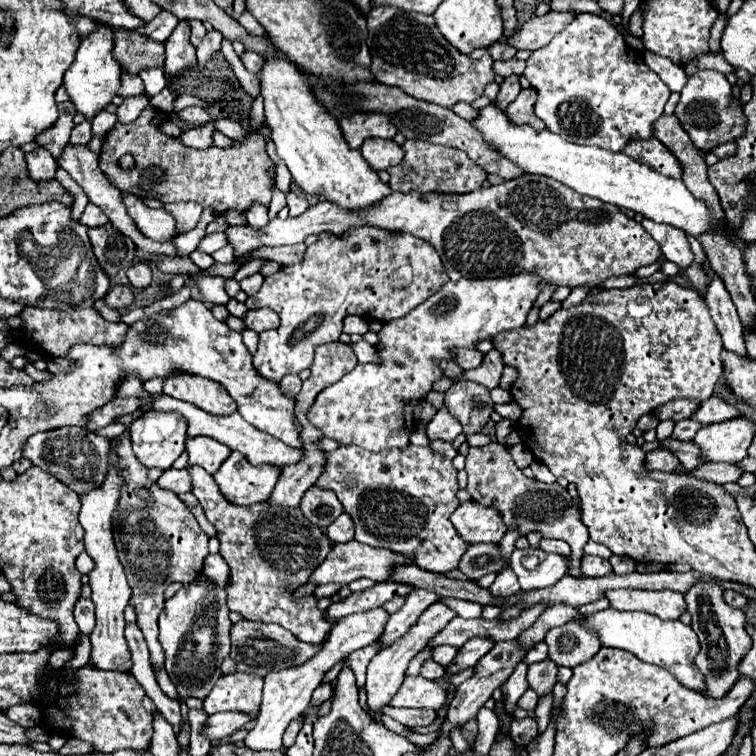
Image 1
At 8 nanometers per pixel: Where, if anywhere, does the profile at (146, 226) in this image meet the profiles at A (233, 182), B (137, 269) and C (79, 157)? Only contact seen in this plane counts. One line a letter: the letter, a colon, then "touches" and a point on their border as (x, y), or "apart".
A: touches (132, 193)
B: apart
C: touches (138, 227)

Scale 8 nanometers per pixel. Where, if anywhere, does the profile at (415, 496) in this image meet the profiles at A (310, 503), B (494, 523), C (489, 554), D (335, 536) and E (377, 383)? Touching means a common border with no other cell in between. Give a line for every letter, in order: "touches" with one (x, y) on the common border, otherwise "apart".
A: touches (334, 493)
B: touches (454, 526)
C: touches (462, 556)
D: touches (352, 521)
E: touches (373, 451)

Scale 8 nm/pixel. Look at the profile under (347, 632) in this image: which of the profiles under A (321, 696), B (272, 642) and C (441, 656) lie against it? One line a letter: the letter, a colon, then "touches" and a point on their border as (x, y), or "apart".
A: touches (312, 693)
B: touches (295, 665)
C: apart

